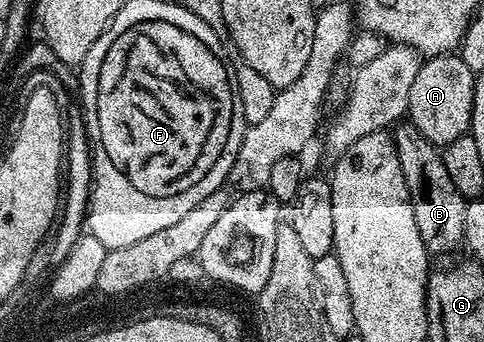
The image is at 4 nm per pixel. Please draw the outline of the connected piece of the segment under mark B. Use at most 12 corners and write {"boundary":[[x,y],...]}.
{"boundary":[[410,122],[394,129],[417,234],[432,257],[458,249],[468,197],[442,151]]}

